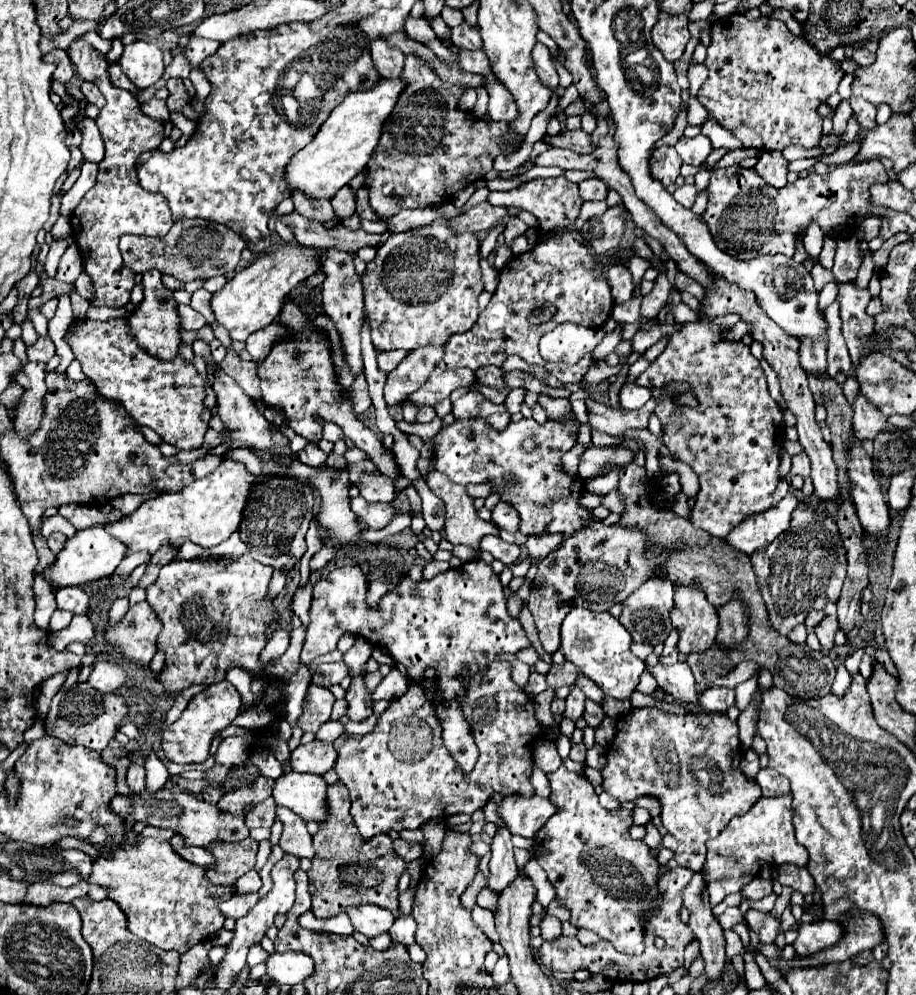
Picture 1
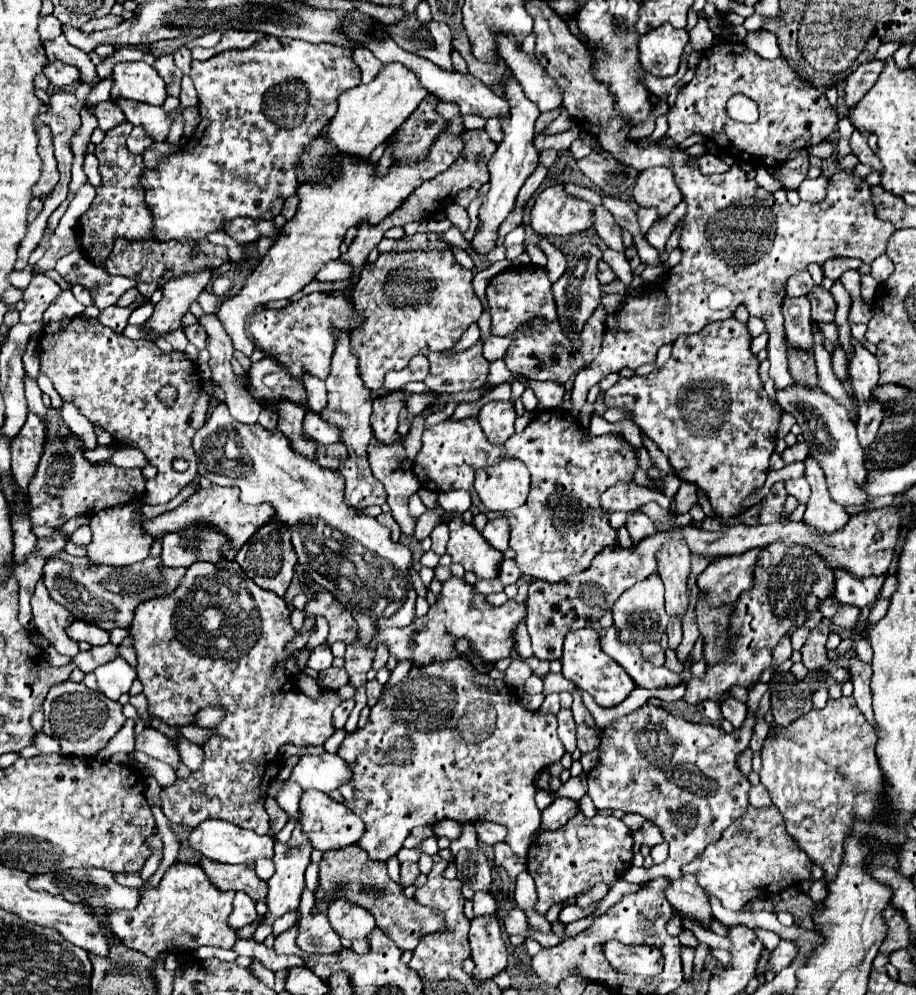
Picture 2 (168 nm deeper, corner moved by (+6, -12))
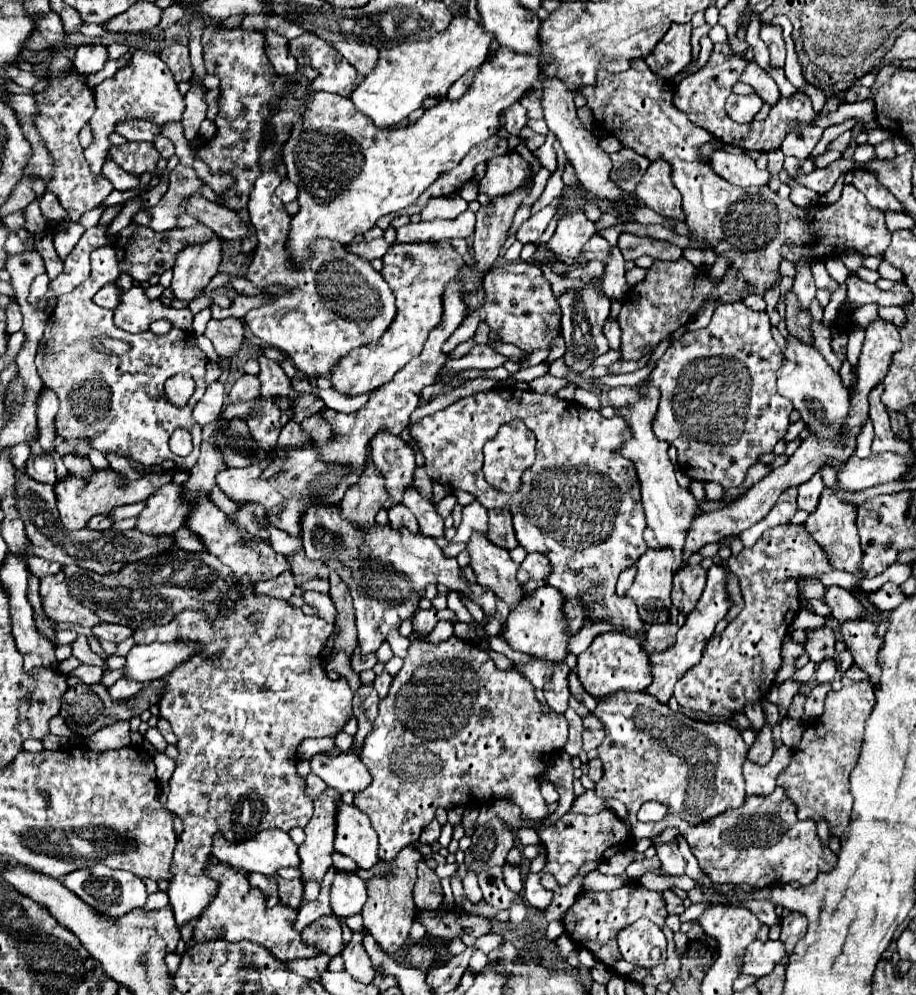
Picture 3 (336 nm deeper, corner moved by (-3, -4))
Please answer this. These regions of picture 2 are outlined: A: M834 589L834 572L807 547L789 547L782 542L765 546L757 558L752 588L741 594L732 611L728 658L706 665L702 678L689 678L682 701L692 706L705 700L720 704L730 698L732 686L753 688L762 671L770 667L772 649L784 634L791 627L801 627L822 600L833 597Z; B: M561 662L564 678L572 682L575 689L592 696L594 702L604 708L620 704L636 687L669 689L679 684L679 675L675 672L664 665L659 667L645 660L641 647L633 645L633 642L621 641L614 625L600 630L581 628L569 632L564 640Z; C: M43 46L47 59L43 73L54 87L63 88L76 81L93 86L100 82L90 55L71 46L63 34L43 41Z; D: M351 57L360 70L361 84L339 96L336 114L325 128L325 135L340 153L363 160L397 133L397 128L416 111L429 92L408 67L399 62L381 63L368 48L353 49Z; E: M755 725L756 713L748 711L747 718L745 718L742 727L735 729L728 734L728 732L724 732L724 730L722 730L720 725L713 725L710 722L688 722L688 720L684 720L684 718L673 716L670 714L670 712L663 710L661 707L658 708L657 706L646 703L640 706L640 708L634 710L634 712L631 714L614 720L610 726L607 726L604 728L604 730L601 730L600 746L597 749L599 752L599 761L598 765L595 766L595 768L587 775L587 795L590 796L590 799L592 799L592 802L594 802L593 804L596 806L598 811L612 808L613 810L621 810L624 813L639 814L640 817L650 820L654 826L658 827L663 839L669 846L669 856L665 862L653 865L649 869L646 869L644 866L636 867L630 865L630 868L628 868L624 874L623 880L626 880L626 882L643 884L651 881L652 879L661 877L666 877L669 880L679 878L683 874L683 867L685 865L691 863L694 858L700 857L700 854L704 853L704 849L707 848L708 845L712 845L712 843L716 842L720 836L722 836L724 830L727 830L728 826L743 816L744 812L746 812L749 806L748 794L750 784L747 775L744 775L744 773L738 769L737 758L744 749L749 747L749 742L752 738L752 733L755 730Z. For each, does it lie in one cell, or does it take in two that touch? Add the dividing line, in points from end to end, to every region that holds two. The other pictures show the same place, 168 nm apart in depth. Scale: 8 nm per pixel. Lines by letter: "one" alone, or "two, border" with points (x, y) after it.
A: one
B: two, border (598, 630), (601, 648), (621, 665), (637, 686)
C: two, border (47, 63), (58, 60), (74, 65), (79, 70), (79, 80)
D: two, border (384, 64), (370, 81), (361, 83)
E: one

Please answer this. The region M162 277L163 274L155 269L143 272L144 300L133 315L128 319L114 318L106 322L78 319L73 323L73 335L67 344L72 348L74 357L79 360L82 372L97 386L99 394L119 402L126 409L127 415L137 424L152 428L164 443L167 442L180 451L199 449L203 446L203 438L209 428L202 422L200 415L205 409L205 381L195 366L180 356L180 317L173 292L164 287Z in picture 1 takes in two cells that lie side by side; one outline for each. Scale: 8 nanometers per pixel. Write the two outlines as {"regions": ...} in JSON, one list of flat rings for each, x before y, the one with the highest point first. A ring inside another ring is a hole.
{"regions":[[[155,269,143,272,144,300,136,312,128,318,128,329,139,348,143,348,150,356,170,361,180,355,179,347,182,343,179,335,180,317,173,292,164,287,162,277,163,274]],[[127,318,106,322,78,319,73,323,73,335,67,344,79,360,82,372,97,386,99,394,119,402,137,424,152,428,164,443,180,451,203,446,209,428,200,415,205,409,205,381,192,363,180,355,165,361,147,354,131,337]]]}

